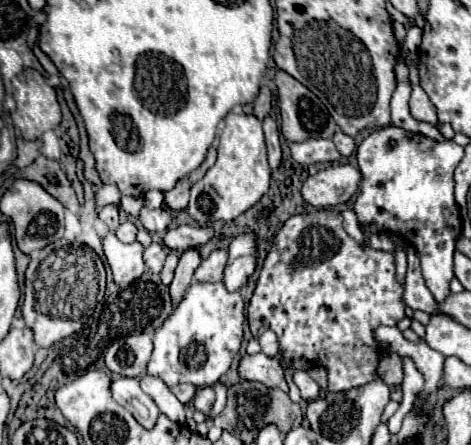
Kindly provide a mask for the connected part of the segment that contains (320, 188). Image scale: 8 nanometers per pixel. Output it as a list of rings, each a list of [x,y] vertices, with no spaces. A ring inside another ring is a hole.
[[[330,165],[316,175],[310,175],[302,185],[302,197],[314,207],[334,207],[348,203],[362,181],[356,165]]]

